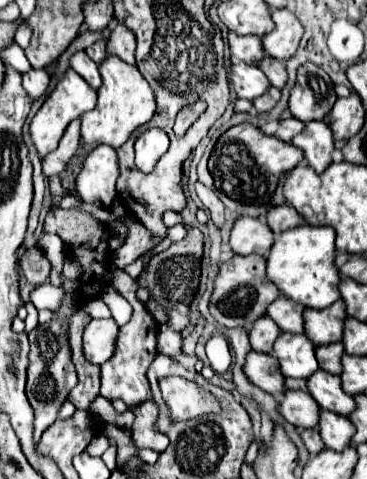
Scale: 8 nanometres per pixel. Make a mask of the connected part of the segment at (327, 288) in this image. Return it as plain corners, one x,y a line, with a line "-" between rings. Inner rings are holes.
301,225
277,235
267,259
267,277
279,287
279,291
285,297
299,301
305,307
325,309
337,299
341,299
339,293
341,277
333,261
335,261
335,231
331,227

